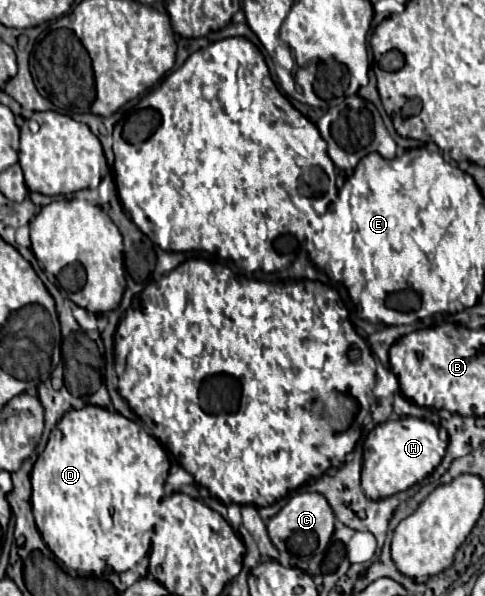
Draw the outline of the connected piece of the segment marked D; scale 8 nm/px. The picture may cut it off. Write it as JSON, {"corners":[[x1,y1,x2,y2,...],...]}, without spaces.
{"corners":[[91,404,82,409,72,409,60,419,46,449,36,459,30,477,36,525,54,557,70,569,98,577,108,571,124,573,140,561,140,555,146,555,156,523,156,511,164,495,182,493,192,497,190,491,198,490,200,486,176,461,176,457,170,452,166,455,160,443,138,423,122,417,117,411]]}

